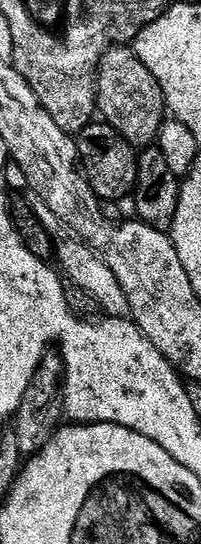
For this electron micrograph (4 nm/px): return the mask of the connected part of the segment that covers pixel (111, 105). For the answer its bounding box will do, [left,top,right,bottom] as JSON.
[97,46,167,146]

